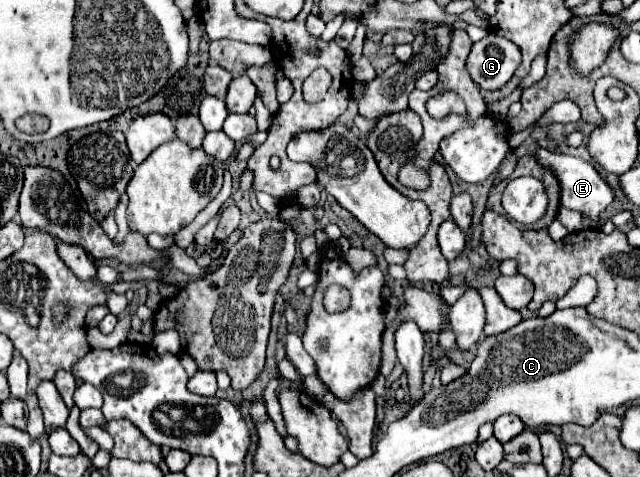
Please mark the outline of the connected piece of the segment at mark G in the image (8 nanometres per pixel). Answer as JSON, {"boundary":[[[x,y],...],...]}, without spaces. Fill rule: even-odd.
{"boundary":[[[489,33],[485,39],[473,43],[465,61],[467,73],[481,89],[501,89],[521,65],[521,49],[509,39]]]}

